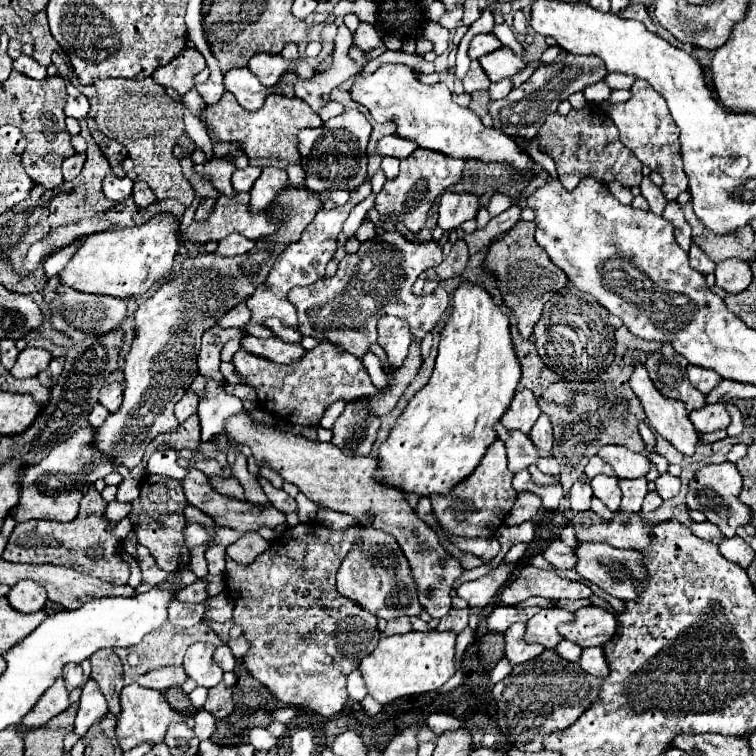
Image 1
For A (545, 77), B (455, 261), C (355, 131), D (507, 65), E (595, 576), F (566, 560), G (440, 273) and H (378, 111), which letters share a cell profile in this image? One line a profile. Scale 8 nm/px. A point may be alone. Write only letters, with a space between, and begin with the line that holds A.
A
B G
C
D
E
F
H

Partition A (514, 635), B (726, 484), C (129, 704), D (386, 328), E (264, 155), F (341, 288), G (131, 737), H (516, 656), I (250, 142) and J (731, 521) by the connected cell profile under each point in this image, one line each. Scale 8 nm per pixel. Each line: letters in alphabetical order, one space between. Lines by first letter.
A H
B J
C G
D
E I
F

